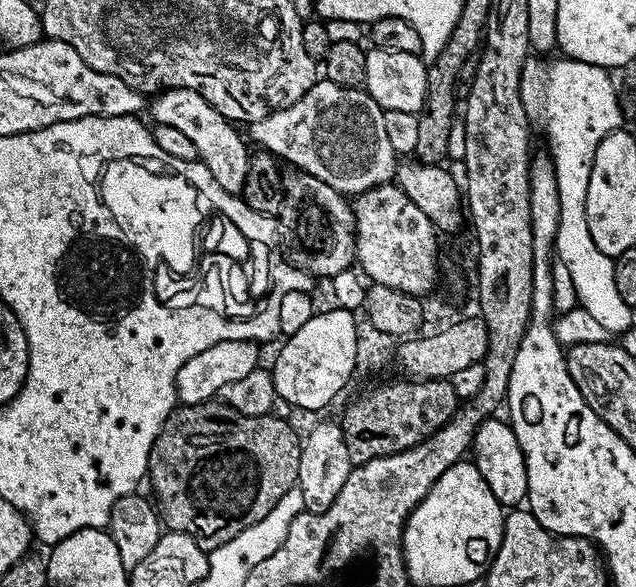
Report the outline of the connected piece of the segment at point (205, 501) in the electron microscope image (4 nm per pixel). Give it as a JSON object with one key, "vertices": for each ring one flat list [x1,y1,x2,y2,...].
{"vertices":[[216,398,200,404,176,407,165,418,153,446,149,450,146,479,155,491,154,503,162,523,172,532,189,534,197,546,210,554,214,548,237,538,241,530,261,522,289,489,299,483,301,470,300,433,295,433,291,420,265,416,250,416,233,410]]}

